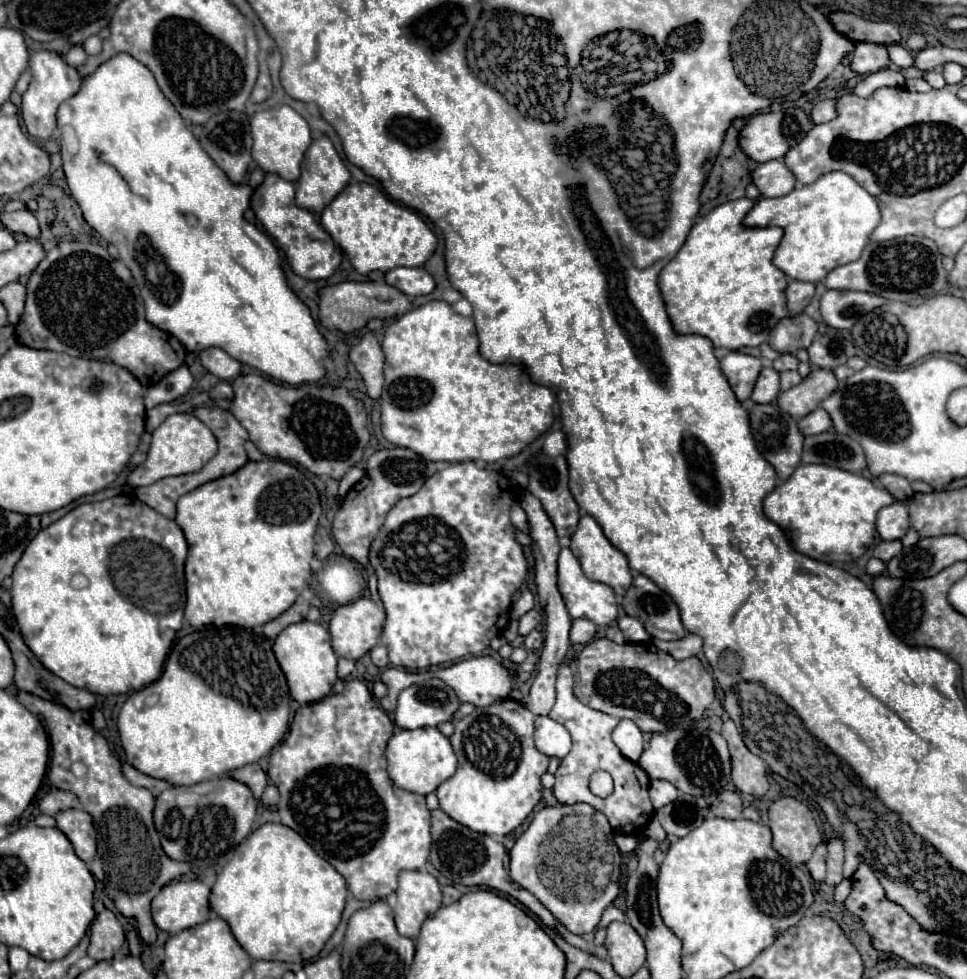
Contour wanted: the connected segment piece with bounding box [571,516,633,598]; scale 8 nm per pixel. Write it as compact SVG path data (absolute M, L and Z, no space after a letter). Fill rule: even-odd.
M583 516L583 518L579 520L579 526L577 526L575 534L571 536L571 550L573 550L573 554L577 556L577 560L581 562L581 568L583 568L583 572L585 572L585 576L587 576L589 580L603 582L603 584L611 586L613 592L615 592L619 598L625 596L625 592L627 592L627 588L631 586L631 580L633 580L631 568L629 568L629 564L627 564L627 558L623 556L623 552L619 552L619 550L607 540L607 536L603 534L603 530L599 528L599 524L597 524L591 516Z

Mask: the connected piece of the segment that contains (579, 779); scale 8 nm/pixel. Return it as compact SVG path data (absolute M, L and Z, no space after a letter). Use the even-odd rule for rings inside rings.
M567 668L559 670L557 702L555 702L553 710L549 712L549 716L569 730L569 734L573 738L573 748L561 760L561 764L559 764L557 772L555 772L553 794L561 804L579 804L579 802L591 804L595 810L599 810L599 812L603 812L607 816L611 828L617 834L641 832L647 826L647 820L653 814L653 806L651 806L651 800L649 800L649 794L647 794L649 776L637 764L631 764L631 760L627 760L619 752L619 748L613 744L611 732L619 724L619 720L581 704L573 696L571 686L573 686L571 670L567 670ZM595 770L605 770L605 772L609 772L613 776L615 788L613 788L611 796L599 798L589 790L589 778L591 778L591 774L595 774Z

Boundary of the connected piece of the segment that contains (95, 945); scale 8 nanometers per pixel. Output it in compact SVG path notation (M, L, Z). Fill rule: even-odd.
M103 910L95 916L91 924L91 944L89 944L89 956L95 960L107 960L113 958L113 954L123 946L125 932L121 922L111 910Z

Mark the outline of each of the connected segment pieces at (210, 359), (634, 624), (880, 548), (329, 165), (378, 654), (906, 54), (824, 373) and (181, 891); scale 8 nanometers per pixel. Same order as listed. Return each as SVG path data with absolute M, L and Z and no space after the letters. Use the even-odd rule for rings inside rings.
M205 348L205 350L201 350L199 360L211 374L215 374L221 380L237 378L239 370L241 370L241 364L235 358L227 356L227 352L223 352L221 348Z
M621 616L617 620L619 628L623 630L623 636L625 636L625 642L647 642L651 640L651 636L647 634L647 630L643 628L643 624L631 616Z
M881 540L875 548L873 548L873 556L875 558L879 558L879 560L883 560L883 562L889 562L891 558L895 558L899 552L901 552L901 542L899 540L889 540L889 542L885 542L885 540Z
M319 138L319 140L313 140L313 144L309 146L307 154L305 154L305 162L303 162L303 168L301 168L301 178L297 180L295 184L295 204L299 208L305 208L313 214L321 214L323 208L349 184L349 170L347 166L343 164L343 160L339 158L337 150L333 148L331 140L329 138Z
M377 644L369 654L371 654L373 664L375 664L379 670L383 670L383 668L387 668L387 666L389 666L389 658L387 658L387 650L385 650L385 646Z
M891 44L891 46L887 46L887 52L889 52L889 58L891 58L891 62L893 62L895 66L899 66L899 68L909 68L909 66L913 66L913 54L911 54L907 48L903 48L901 44Z
M813 368L809 372L809 376L805 376L801 380L801 384L797 384L795 388L781 392L777 398L777 404L783 412L795 416L795 418L803 418L809 412L813 412L815 408L819 408L819 404L831 396L835 392L835 388L839 388L839 380L835 378L835 374L831 370L823 370L823 368Z
M177 880L161 888L151 902L153 922L169 934L209 920L209 886L199 880Z

